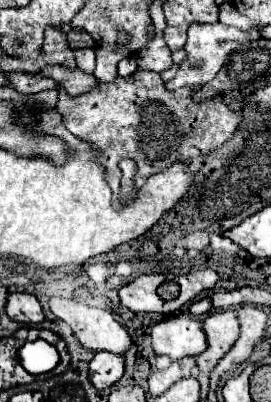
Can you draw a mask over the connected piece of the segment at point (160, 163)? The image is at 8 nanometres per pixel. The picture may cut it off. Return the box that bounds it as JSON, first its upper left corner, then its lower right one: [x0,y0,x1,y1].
[57,69,241,195]

